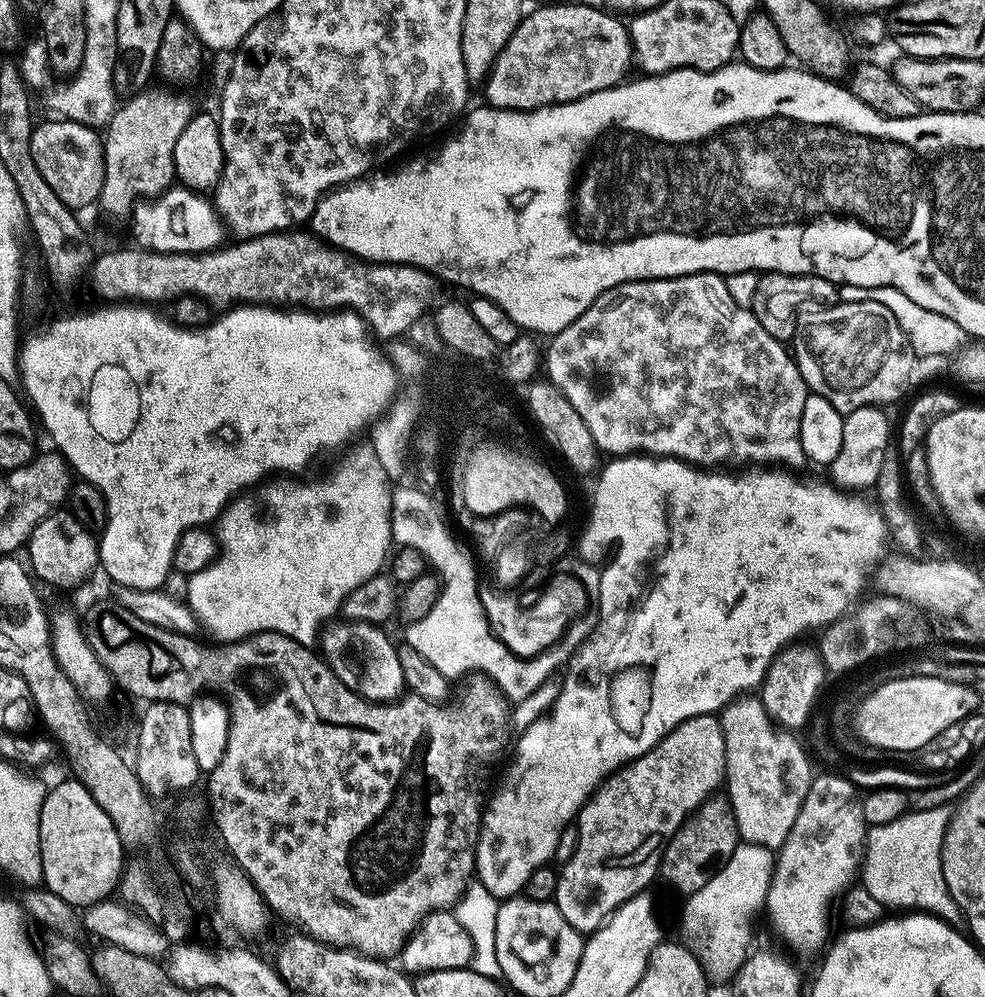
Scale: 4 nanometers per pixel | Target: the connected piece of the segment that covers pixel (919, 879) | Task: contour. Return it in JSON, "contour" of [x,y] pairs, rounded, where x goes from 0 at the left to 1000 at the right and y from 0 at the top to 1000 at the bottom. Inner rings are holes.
{"contour":[[[966,806],[948,808],[948,812],[923,812],[908,824],[880,831],[871,879],[875,890],[898,912],[941,915],[968,929],[976,926],[975,911],[962,895],[954,860],[968,813]]]}

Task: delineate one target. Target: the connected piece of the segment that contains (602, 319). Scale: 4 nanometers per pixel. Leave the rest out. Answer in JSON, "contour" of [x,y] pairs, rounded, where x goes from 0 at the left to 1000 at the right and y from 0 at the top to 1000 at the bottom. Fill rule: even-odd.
{"contour":[[[706,273],[704,277],[679,277],[677,281],[645,281],[639,285],[628,285],[623,287],[623,291],[615,291],[615,295],[608,297],[592,315],[579,323],[579,327],[575,327],[575,331],[559,338],[557,345],[560,346],[556,353],[554,349],[555,380],[564,385],[566,391],[575,395],[579,407],[591,415],[591,423],[595,423],[595,431],[599,431],[610,454],[621,453],[617,455],[625,459],[657,455],[667,459],[696,461],[708,467],[735,467],[738,461],[759,461],[755,463],[785,463],[808,471],[812,464],[817,464],[814,443],[811,442],[811,427],[821,396],[820,384],[814,379],[801,350],[776,330],[762,309],[749,307],[749,303],[741,299],[739,283],[734,276]]]}

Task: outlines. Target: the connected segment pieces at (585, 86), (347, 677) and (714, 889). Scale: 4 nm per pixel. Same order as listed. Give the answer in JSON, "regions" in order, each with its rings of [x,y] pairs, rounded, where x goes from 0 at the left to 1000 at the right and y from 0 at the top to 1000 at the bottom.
{"regions":[[[[556,4],[553,8],[544,8],[540,13],[533,15],[529,19],[528,25],[522,30],[516,44],[506,54],[504,61],[499,63],[493,79],[490,81],[491,96],[496,105],[501,108],[511,108],[513,110],[523,110],[525,112],[539,112],[546,108],[554,108],[557,104],[574,104],[580,100],[586,100],[592,96],[603,94],[607,90],[623,88],[635,79],[634,74],[643,65],[644,53],[642,51],[642,40],[638,37],[638,30],[632,19],[626,18],[620,11],[612,7],[600,8],[597,4]]],[[[361,626],[359,632],[361,634],[328,635],[328,657],[336,668],[337,675],[369,702],[383,706],[401,703],[411,693],[404,650],[398,647],[398,642],[390,635],[389,629],[381,626]]],[[[753,845],[716,889],[695,902],[692,927],[703,940],[717,943],[711,957],[716,974],[724,984],[744,982],[759,961],[761,925],[770,911],[773,912],[779,904],[787,860],[783,852]]]]}

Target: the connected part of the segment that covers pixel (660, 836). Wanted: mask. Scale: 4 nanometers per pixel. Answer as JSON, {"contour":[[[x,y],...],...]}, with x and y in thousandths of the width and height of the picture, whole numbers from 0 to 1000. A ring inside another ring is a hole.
{"contour":[[[727,716],[718,718],[706,718],[699,722],[692,723],[687,730],[680,736],[673,738],[664,749],[656,756],[652,756],[646,762],[641,762],[639,766],[630,766],[626,774],[616,778],[611,785],[606,787],[604,793],[597,799],[596,804],[589,809],[589,817],[583,823],[585,832],[585,852],[578,863],[572,864],[571,870],[568,872],[565,881],[564,898],[562,905],[566,909],[566,913],[571,913],[571,921],[575,921],[575,925],[579,925],[579,929],[583,929],[583,933],[587,933],[590,937],[600,937],[617,922],[621,916],[626,915],[632,907],[640,901],[651,898],[655,894],[654,891],[663,882],[667,882],[670,873],[670,860],[674,857],[674,850],[677,849],[683,837],[694,827],[694,823],[724,797],[723,794],[727,789],[735,786],[735,769],[737,768],[737,744],[735,743],[735,733],[731,727],[731,719]]]}

